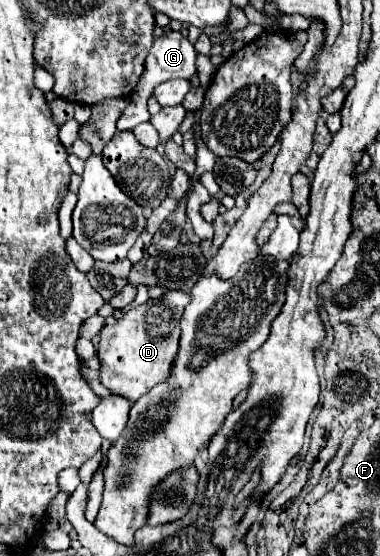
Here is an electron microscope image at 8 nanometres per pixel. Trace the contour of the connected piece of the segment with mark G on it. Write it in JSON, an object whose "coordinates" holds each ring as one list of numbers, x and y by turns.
{"coordinates":[[168,32,164,36,160,36,158,40,154,40,152,44,152,50,146,58,146,64,144,64,144,71,140,82,136,84,136,90,132,92,132,102,126,106,126,110,122,112,120,120,118,120,118,132,124,132,124,130,134,130,136,124,142,124,150,120,150,113,146,108,146,102,152,94,152,90,166,82,166,80,174,80,174,78,186,78,190,80,194,74,196,74,196,52,194,52,194,44,184,38,180,32]]}

